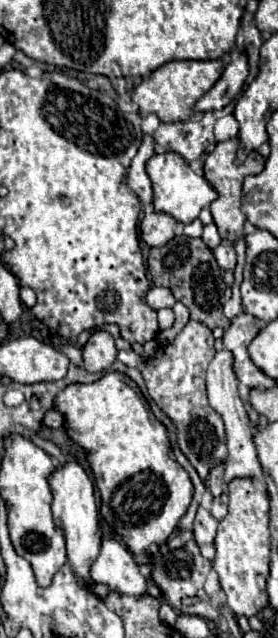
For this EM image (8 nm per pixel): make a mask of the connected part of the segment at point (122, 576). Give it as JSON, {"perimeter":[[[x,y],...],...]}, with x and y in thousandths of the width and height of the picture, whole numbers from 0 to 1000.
{"perimeter":[[[367,843],[360,868],[324,887],[324,903],[345,915],[381,915],[403,928],[511,934],[525,906],[496,897],[468,862],[410,843]]]}

